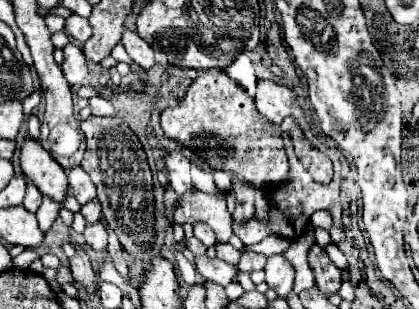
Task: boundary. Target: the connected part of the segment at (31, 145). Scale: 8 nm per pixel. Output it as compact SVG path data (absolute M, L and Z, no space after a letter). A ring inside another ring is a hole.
M26 137L22 141L20 163L24 175L34 181L34 185L40 189L42 195L52 197L58 203L64 201L68 189L66 173L60 167L60 163L56 163L56 159L52 159L52 155L42 147L40 139Z

